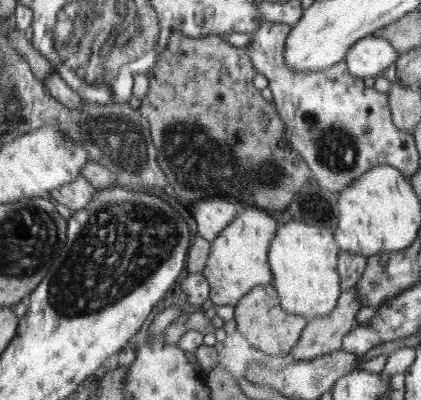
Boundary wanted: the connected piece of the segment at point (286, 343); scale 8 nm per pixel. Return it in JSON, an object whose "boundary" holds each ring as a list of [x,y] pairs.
{"boundary":[[[271,284],[254,287],[235,306],[236,330],[241,332],[249,344],[261,350],[267,356],[284,357],[297,344],[308,320],[299,315],[285,312],[280,304],[280,297]]]}

